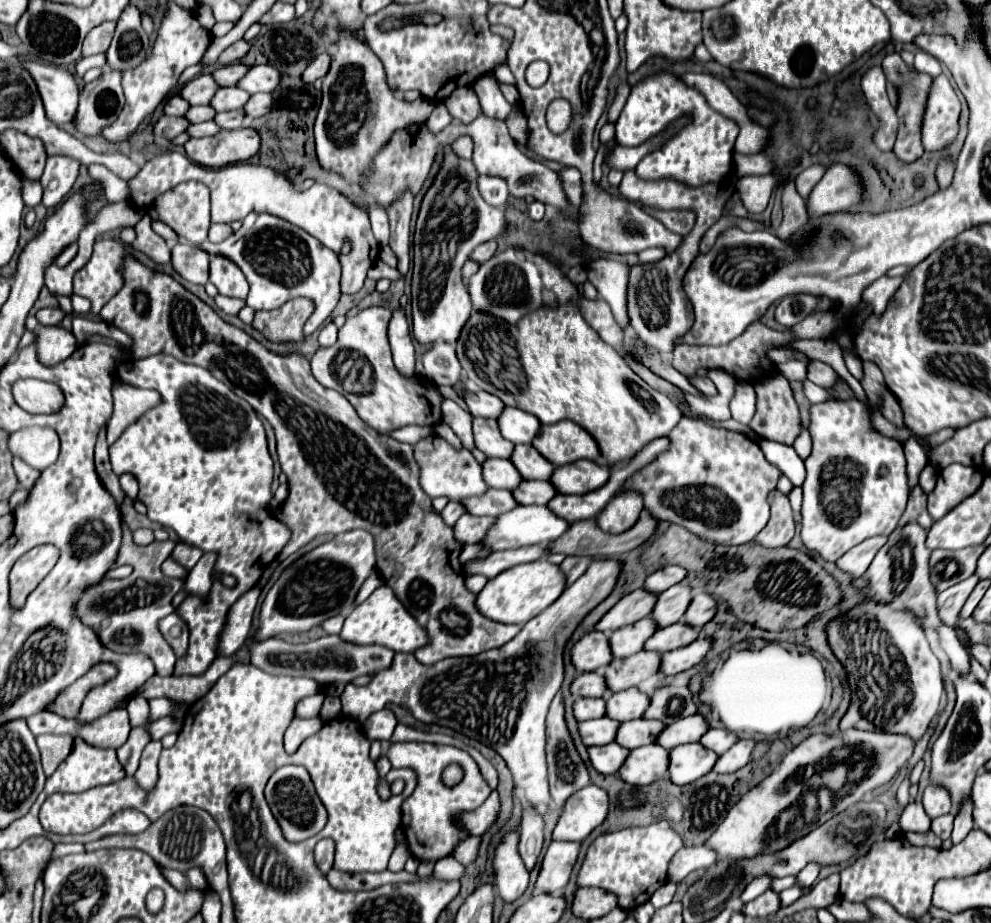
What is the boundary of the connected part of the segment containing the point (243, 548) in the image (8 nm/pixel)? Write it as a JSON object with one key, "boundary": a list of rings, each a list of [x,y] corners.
{"boundary":[[[156,354],[156,356],[148,356],[148,358],[144,358],[144,360],[122,362],[122,364],[118,366],[116,376],[118,376],[120,380],[124,380],[126,384],[134,384],[136,388],[148,388],[148,390],[160,392],[160,398],[162,398],[162,400],[160,400],[158,406],[150,408],[150,412],[142,414],[142,416],[138,418],[138,422],[132,424],[132,426],[110,446],[110,462],[112,462],[114,474],[116,474],[116,476],[122,476],[122,474],[128,472],[128,474],[132,474],[132,476],[138,480],[138,486],[140,486],[140,490],[138,490],[138,500],[146,504],[146,508],[148,508],[148,518],[150,518],[152,522],[158,522],[158,524],[162,524],[162,526],[166,526],[166,528],[172,528],[172,530],[182,538],[182,542],[186,542],[186,544],[190,544],[190,546],[196,546],[196,548],[200,548],[202,552],[216,552],[216,554],[218,554],[218,560],[216,560],[214,572],[216,572],[216,574],[218,574],[218,572],[222,572],[222,574],[232,574],[232,576],[236,578],[236,586],[234,586],[234,588],[226,588],[226,586],[222,586],[218,580],[214,580],[214,582],[212,582],[212,588],[210,588],[210,592],[208,592],[206,598],[202,598],[202,596],[190,596],[190,598],[186,598],[186,600],[182,602],[182,606],[178,608],[180,618],[184,618],[186,624],[188,624],[188,628],[190,628],[190,646],[188,646],[188,654],[176,662],[174,674],[178,674],[178,676],[182,676],[182,674],[192,674],[192,676],[196,676],[196,674],[204,672],[204,670],[208,668],[208,664],[212,664],[212,660],[216,658],[216,644],[218,644],[220,628],[222,628],[222,624],[224,624],[224,620],[226,620],[226,612],[228,612],[228,608],[232,606],[232,602],[234,602],[236,598],[240,598],[248,588],[252,588],[252,586],[262,578],[262,572],[266,570],[266,556],[264,556],[266,550],[264,550],[264,548],[270,548],[270,562],[274,562],[274,558],[278,556],[278,552],[282,550],[282,546],[290,540],[288,528],[286,528],[284,524],[280,524],[278,520],[274,520],[272,512],[266,508],[266,504],[268,504],[270,498],[272,498],[272,492],[270,492],[270,484],[272,484],[272,458],[270,458],[268,444],[266,444],[266,432],[264,432],[264,426],[262,426],[260,418],[256,416],[254,408],[252,408],[244,398],[236,396],[224,382],[220,382],[218,378],[214,378],[206,368],[180,362],[180,360],[176,360],[174,356]]]}

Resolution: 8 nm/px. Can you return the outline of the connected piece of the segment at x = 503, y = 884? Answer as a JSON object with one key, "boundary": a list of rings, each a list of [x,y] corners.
{"boundary":[[[512,830],[502,836],[498,846],[494,848],[494,878],[496,888],[502,900],[516,900],[528,886],[528,868],[524,866],[520,854],[518,854],[518,840],[520,832]]]}

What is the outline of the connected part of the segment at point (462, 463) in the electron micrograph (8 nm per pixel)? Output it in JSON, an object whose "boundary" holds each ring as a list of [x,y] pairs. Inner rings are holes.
{"boundary":[[[428,434],[418,444],[414,444],[414,458],[420,468],[420,486],[430,498],[446,496],[450,500],[462,500],[464,496],[474,496],[486,490],[476,458],[466,448],[454,448],[436,434]]]}

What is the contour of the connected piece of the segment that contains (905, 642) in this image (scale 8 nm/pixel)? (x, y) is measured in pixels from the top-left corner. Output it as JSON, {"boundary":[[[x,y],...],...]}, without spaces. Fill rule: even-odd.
{"boundary":[[[866,598],[858,602],[848,616],[836,616],[826,626],[828,644],[834,656],[846,670],[846,680],[850,688],[850,706],[840,720],[840,730],[860,728],[860,730],[886,730],[886,732],[904,732],[914,740],[922,738],[928,730],[928,724],[940,710],[942,702],[942,672],[940,660],[934,656],[924,628],[908,610],[896,610],[892,604]]]}

